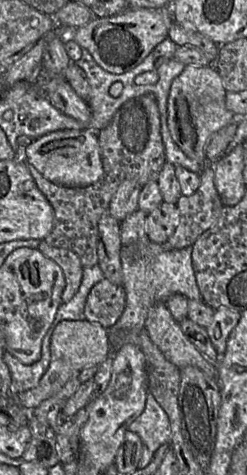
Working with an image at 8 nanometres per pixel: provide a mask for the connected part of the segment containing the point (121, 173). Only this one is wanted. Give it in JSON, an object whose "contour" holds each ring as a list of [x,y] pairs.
{"contour":[[[148,93],[124,103],[111,122],[98,131],[98,141],[104,173],[96,183],[87,187],[65,187],[54,184],[28,161],[23,162],[54,211],[53,228],[44,241],[51,246],[75,252],[83,267],[98,265],[98,222],[108,210],[120,184],[125,180],[135,180],[143,186],[148,181],[156,181],[163,165],[167,162],[155,96]]]}

